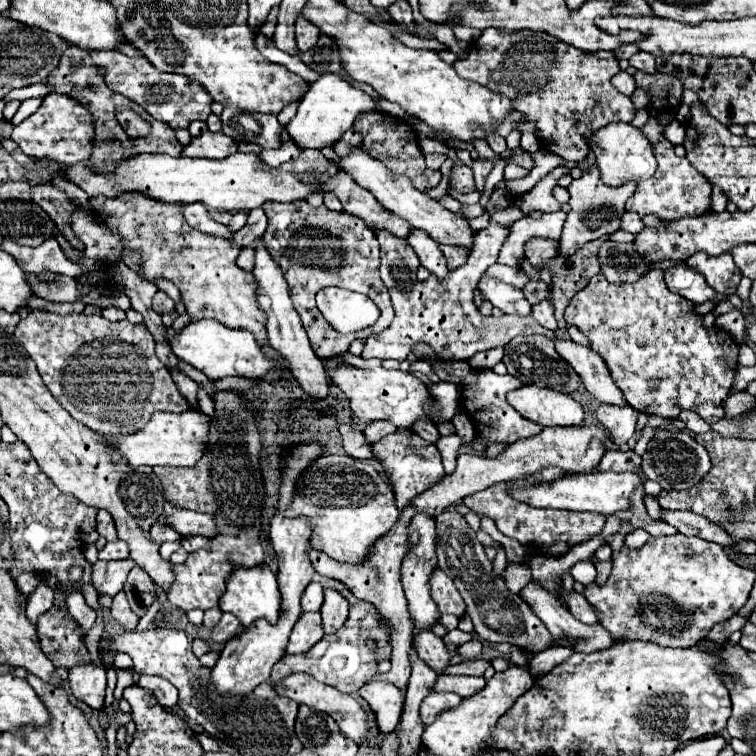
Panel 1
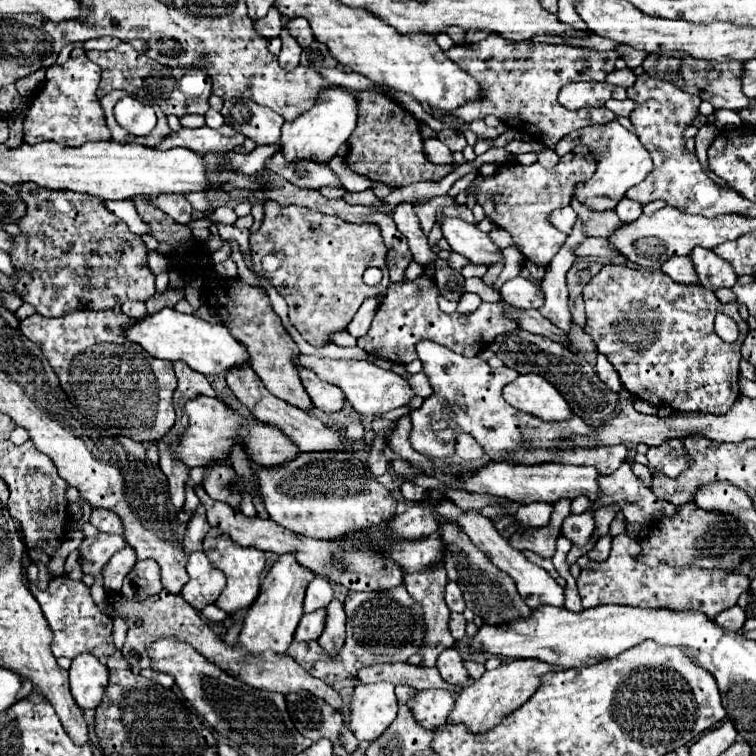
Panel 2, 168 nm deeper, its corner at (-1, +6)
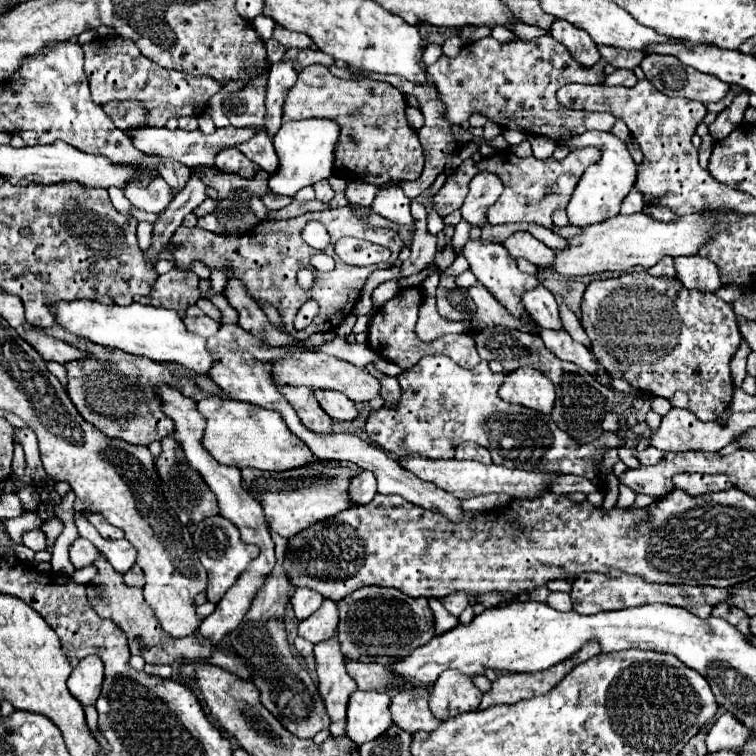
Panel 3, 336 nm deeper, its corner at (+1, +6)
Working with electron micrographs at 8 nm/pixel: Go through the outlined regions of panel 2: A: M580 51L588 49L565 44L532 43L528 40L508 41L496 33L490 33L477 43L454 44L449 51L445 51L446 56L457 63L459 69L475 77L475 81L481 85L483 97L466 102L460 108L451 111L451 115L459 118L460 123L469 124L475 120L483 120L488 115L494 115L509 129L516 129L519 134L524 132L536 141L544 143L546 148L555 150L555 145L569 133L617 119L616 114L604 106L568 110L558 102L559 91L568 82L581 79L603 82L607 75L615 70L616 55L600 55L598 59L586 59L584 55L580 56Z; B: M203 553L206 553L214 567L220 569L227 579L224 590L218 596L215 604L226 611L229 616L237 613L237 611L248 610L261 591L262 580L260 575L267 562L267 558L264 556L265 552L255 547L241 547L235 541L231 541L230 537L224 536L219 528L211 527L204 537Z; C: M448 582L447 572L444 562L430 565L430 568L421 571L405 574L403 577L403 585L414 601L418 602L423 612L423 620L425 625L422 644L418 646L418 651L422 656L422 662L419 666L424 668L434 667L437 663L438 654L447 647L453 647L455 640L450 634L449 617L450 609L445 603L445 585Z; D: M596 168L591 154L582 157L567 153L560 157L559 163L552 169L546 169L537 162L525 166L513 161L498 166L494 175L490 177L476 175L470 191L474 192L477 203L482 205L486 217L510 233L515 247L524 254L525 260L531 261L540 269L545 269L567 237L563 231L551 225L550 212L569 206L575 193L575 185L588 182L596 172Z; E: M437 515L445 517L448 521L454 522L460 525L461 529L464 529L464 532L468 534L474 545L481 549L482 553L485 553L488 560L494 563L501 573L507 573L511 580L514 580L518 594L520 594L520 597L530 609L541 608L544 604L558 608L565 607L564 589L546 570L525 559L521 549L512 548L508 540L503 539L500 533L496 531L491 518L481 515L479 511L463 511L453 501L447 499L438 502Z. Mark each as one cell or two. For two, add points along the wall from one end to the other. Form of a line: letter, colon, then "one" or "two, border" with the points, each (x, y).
A: one
B: one
C: one
D: one
E: one

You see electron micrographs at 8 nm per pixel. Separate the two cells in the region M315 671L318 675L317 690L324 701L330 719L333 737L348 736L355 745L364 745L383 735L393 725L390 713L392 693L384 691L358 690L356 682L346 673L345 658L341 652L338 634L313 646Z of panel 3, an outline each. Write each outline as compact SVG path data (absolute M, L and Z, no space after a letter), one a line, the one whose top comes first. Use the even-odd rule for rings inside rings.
M338 634L315 644L313 651L318 675L317 690L330 719L330 733L333 737L345 736L347 706L358 686L346 673Z
M356 690L347 706L346 733L355 745L364 745L383 735L393 725L390 713L392 693Z

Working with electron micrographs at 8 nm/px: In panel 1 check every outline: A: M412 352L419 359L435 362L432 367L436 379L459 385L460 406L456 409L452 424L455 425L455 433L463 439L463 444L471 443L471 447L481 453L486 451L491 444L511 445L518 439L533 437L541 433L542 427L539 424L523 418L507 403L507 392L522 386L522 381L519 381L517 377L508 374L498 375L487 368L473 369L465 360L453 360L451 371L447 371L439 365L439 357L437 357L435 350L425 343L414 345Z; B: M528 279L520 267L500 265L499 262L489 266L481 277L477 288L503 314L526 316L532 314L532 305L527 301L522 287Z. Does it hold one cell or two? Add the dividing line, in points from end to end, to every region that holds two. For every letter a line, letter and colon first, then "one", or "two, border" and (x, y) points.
A: two, border (460, 405), (461, 411), (468, 418), (474, 430), (472, 442)
B: two, border (485, 274), (503, 281), (521, 289)

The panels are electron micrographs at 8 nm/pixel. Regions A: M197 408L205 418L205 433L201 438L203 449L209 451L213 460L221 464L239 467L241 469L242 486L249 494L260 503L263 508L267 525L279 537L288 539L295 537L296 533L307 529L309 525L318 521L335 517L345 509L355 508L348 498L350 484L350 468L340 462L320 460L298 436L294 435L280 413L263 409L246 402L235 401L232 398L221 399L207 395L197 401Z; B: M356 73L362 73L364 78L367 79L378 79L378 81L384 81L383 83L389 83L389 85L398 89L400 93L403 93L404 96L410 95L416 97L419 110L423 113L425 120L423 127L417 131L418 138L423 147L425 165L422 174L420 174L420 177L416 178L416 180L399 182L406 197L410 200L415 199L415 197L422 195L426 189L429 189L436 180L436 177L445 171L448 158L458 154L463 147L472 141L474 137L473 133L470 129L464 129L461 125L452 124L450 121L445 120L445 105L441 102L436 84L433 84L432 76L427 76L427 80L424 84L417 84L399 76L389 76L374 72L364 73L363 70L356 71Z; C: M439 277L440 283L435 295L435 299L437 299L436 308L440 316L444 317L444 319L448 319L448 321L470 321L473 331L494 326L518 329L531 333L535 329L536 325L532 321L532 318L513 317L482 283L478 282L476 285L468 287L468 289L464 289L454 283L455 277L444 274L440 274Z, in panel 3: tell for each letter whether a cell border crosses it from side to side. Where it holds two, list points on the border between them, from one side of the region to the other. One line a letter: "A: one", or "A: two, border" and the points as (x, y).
A: two, border (322, 461), (280, 471), (253, 467), (243, 467), (241, 469)
B: one
C: two, border (467, 289), (476, 307), (471, 321)

